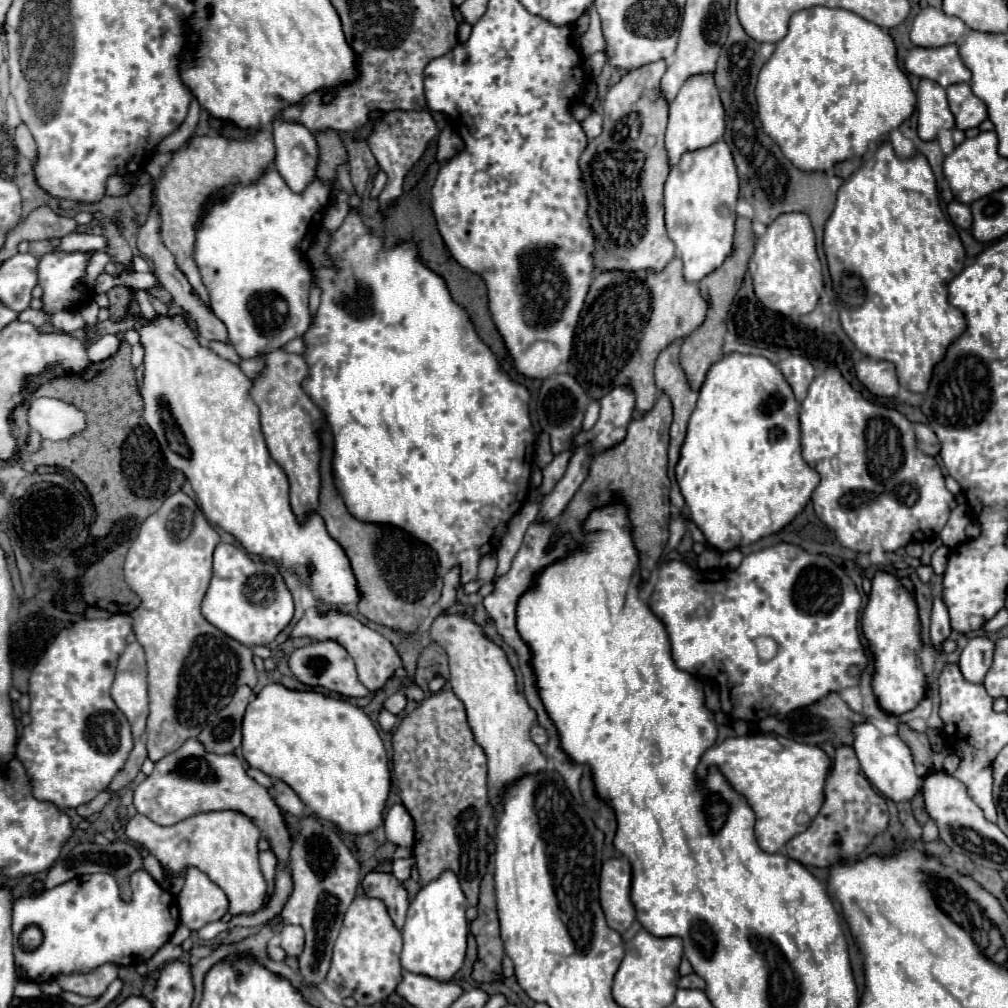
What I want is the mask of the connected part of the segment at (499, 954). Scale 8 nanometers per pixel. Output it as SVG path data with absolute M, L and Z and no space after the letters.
M487 871L481 883L481 899L477 909L479 917L471 923L471 933L475 935L479 947L479 961L475 963L473 977L477 981L491 981L501 975L501 959L503 959L503 941L499 937L499 919L497 919L491 871Z

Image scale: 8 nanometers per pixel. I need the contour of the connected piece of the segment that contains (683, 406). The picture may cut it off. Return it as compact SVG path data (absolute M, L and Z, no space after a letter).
M681 341L669 345L665 351L661 351L661 355L657 357L657 363L655 363L655 385L657 385L657 391L667 395L673 403L673 423L671 423L671 443L669 443L669 477L673 481L673 491L671 491L671 503L677 507L677 509L683 509L685 507L685 501L683 501L683 495L681 491L677 489L675 485L675 465L679 461L679 453L681 453L681 445L685 441L685 431L687 431L687 421L695 409L695 403L697 403L697 393L689 387L687 383L687 377L683 373L683 369L679 367L679 347L681 347Z

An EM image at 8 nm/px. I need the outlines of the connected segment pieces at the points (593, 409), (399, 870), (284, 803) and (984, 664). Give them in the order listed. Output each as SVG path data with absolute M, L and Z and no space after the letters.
M591 401L591 405L589 405L589 407L587 407L587 411L585 411L583 429L585 429L585 431L589 431L589 429L595 425L597 417L599 417L599 403L597 403L597 401Z
M413 857L409 859L393 859L391 863L391 873L397 881L405 881L411 875L411 867L413 867Z
M275 781L275 803L283 809L283 811L287 811L287 813L291 813L291 815L295 815L295 817L301 817L303 815L303 811L305 811L305 805L303 805L303 801L297 797L297 793L287 785L287 783L283 783L283 781Z
M977 635L971 637L963 647L959 657L959 667L967 681L983 683L991 661L993 661L993 641L989 641L983 635Z

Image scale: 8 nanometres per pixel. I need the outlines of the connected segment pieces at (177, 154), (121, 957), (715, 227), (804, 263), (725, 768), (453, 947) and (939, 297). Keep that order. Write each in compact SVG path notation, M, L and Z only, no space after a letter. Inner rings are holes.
M261 127L253 137L237 141L225 139L221 135L193 135L183 149L173 151L171 161L167 163L161 179L155 185L157 203L161 211L161 237L163 245L175 255L177 265L185 271L189 283L193 283L195 291L209 303L209 295L201 283L201 275L197 265L193 263L193 239L195 225L203 213L203 207L209 197L221 191L225 185L233 183L253 183L259 175L273 163L273 135L269 127Z
M137 871L131 875L131 901L119 897L119 885L111 875L83 875L71 879L61 887L53 887L37 897L21 897L12 908L13 953L17 963L17 975L31 981L49 981L59 973L77 973L91 971L93 967L105 963L117 965L139 965L151 959L175 933L179 925L179 905L173 893L165 891L147 871ZM27 925L39 925L43 931L43 943L35 951L25 951L19 945L19 935Z
M725 141L713 143L705 151L693 151L677 167L671 167L665 183L665 227L667 237L683 261L683 277L687 283L699 283L731 253L737 197L739 177Z
M805 213L779 215L755 243L755 253L751 257L751 277L755 295L759 301L781 315L805 315L811 313L819 301L823 289L821 263L815 251L815 233L811 221Z
M759 733L759 735L747 735L747 737L729 737L721 745L711 747L701 757L701 763L697 765L697 779L703 781L711 767L717 767L725 775L727 783L741 797L745 797L747 805L753 809L757 817L755 837L759 847L765 853L779 853L793 835L809 827L809 823L813 821L813 815L817 815L817 811L821 809L821 783L825 783L825 775L829 773L829 757L819 747L797 743L781 735Z
M443 871L437 879L421 885L419 893L413 897L409 905L407 921L401 929L403 969L411 973L429 975L441 981L451 979L461 969L465 959L465 945L469 933L469 921L465 917L465 911L467 911L467 899L453 871Z
M883 141L873 155L839 187L837 191L837 203L835 209L831 213L831 217L825 223L825 235L823 235L823 249L827 255L827 265L829 265L829 273L831 273L831 281L833 281L833 291L835 291L835 301L837 301L837 309L839 309L839 319L843 325L843 331L847 333L847 337L855 343L855 347L871 357L871 359L885 359L891 361L897 369L897 377L899 377L899 385L913 391L913 393L925 393L925 387L929 387L929 375L933 373L933 367L943 359L947 347L965 331L967 323L965 317L959 309L955 309L949 301L947 301L947 285L949 281L959 275L965 267L965 249L961 245L961 239L957 235L957 229L945 219L941 207L939 207L939 197L937 197L937 185L935 185L935 175L927 163L927 159L921 153L915 153L909 159L899 159L891 147L891 141Z

